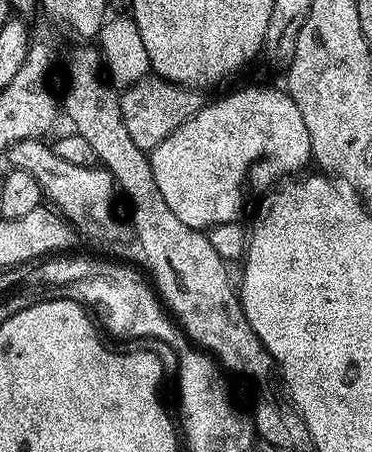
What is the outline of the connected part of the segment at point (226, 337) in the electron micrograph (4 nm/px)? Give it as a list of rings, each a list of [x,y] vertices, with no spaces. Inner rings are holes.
[[[90,44],[78,45],[82,46],[76,47],[66,58],[66,91],[60,94],[60,106],[74,125],[71,126],[73,133],[88,140],[97,161],[114,178],[117,189],[126,193],[126,198],[130,201],[129,221],[132,223],[132,234],[134,238],[138,237],[138,246],[146,257],[146,266],[151,274],[149,277],[158,298],[195,347],[209,352],[227,371],[235,370],[238,374],[247,374],[260,385],[268,385],[270,373],[273,375],[276,370],[274,357],[266,351],[256,332],[252,332],[244,316],[239,291],[230,287],[230,274],[226,271],[229,270],[228,264],[218,255],[216,248],[212,248],[209,237],[203,231],[188,228],[188,224],[184,224],[184,220],[179,220],[176,212],[168,208],[164,196],[160,196],[160,188],[156,188],[156,176],[152,176],[147,151],[136,148],[136,144],[132,144],[132,136],[128,136],[126,118],[120,112],[119,91],[104,77],[99,51]]]

